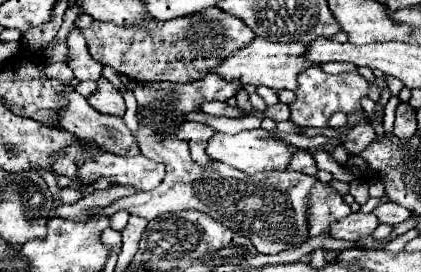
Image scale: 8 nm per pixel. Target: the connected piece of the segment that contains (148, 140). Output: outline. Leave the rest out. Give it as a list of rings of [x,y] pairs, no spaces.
[[[139,124],[137,140],[143,156],[167,166],[167,176],[159,188],[121,198],[109,208],[101,210],[101,216],[111,216],[117,210],[127,210],[129,214],[153,220],[167,212],[199,210],[219,220],[229,230],[249,238],[261,254],[277,254],[289,248],[299,248],[307,242],[307,206],[311,188],[317,182],[315,176],[301,172],[257,172],[253,176],[247,176],[245,172],[239,172],[223,162],[209,162],[207,166],[199,166],[191,160],[189,148],[183,140],[175,136],[161,138],[143,124]]]

